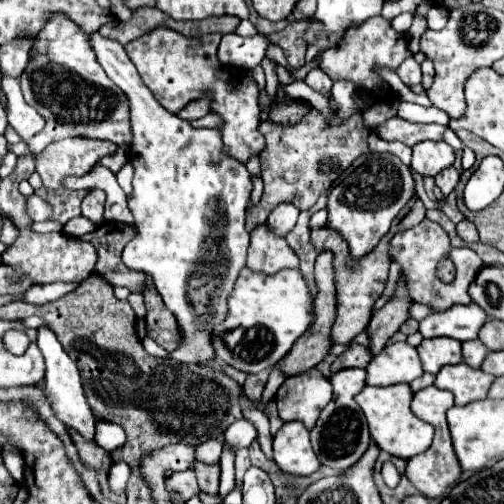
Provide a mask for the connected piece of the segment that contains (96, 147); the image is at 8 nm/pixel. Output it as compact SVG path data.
M66 137L38 153L34 157L34 163L46 189L62 189L64 187L62 181L68 175L70 177L86 175L98 159L114 155L116 149L118 145L112 141Z

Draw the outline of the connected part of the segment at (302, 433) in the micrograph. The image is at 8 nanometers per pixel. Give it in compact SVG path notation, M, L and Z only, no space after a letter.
M300 421L284 423L274 435L274 461L292 475L310 475L318 471L320 461L310 445L308 429Z

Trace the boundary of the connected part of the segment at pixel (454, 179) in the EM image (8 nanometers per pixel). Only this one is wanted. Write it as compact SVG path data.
M452 165L452 167L448 167L444 173L438 173L438 175L436 175L436 185L442 189L444 195L448 195L448 193L454 191L454 187L456 187L456 183L458 183L458 177L460 177L460 173L458 173L456 167Z

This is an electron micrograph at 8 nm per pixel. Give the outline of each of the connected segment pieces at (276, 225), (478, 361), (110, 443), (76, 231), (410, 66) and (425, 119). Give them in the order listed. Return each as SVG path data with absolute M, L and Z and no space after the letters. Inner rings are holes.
M276 205L276 209L272 209L272 213L268 215L268 227L278 235L286 235L296 225L298 213L300 209L296 209L296 205Z
M478 339L472 341L464 341L462 343L462 355L464 355L464 363L468 363L470 367L478 369L486 357L488 349L484 347L484 343L480 343Z
M98 421L96 423L96 437L94 441L108 453L120 449L126 441L126 435L124 435L124 429L116 423L110 423L110 421Z
M76 217L76 219L70 219L66 225L64 225L64 233L70 235L70 237L82 237L86 233L92 233L96 229L96 225L92 221L88 221L86 217Z
M412 57L406 59L404 65L398 67L398 75L400 75L400 79L402 79L408 87L420 85L420 83L422 83L422 71L420 71L420 65L418 65Z
M400 101L398 115L406 121L412 121L412 123L442 123L442 125L448 125L448 121L450 121L448 113L444 113L442 109L436 109L434 105L422 107L422 105L406 103L406 101Z

